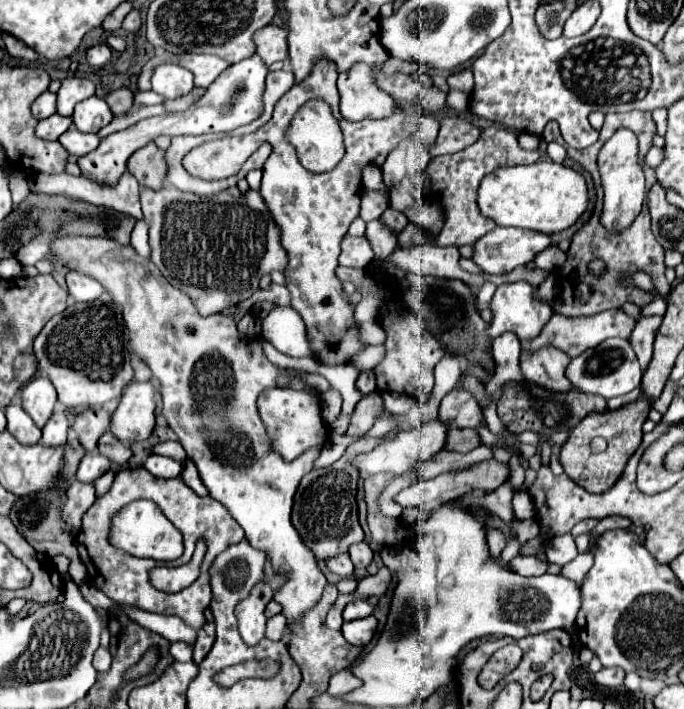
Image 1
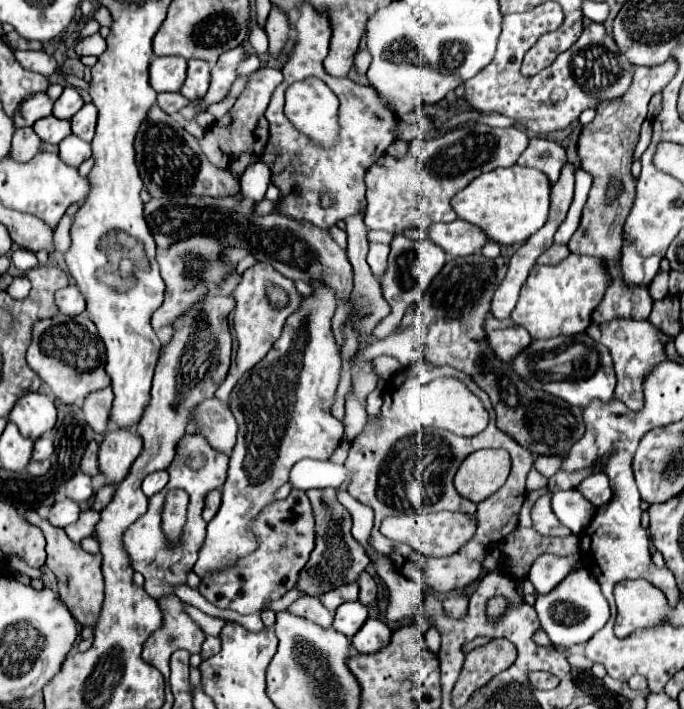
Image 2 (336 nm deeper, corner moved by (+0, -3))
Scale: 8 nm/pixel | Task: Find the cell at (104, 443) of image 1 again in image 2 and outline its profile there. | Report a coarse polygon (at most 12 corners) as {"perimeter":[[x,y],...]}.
{"perimeter":[[98,444],[86,446],[80,470],[98,476]]}

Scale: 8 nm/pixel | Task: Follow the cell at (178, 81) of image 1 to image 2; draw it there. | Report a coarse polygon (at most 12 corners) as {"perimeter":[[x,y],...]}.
{"perimeter":[[152,58],[150,86],[178,92],[186,80],[186,60]]}

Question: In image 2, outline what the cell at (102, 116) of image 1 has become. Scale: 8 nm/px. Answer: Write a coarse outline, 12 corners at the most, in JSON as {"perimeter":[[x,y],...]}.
{"perimeter":[[84,104],[72,118],[72,132],[92,142],[96,106]]}

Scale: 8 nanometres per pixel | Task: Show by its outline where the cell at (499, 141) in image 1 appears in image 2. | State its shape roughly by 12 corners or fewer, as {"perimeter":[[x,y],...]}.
{"perimeter":[[520,128],[416,138],[366,174],[368,230],[454,222],[450,200],[516,164]]}

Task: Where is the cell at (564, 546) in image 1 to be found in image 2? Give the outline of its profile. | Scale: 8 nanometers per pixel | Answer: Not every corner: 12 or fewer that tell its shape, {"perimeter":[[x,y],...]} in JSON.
{"perimeter":[[540,554],[528,572],[538,594],[580,564],[574,556]]}

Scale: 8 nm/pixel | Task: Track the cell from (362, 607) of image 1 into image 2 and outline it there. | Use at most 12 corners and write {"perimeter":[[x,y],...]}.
{"perimeter":[[344,602],[334,628],[352,638],[368,618],[362,602]]}

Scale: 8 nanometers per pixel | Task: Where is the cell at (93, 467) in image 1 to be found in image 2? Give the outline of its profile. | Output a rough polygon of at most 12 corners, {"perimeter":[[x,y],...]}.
{"perimeter":[[78,472],[66,482],[66,496],[88,502],[94,494],[92,478]]}

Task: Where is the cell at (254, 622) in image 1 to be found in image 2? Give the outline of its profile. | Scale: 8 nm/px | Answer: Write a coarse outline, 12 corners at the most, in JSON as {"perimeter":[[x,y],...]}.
{"perimeter":[[306,492],[262,512],[260,546],[200,584],[256,614],[298,584],[314,550]]}

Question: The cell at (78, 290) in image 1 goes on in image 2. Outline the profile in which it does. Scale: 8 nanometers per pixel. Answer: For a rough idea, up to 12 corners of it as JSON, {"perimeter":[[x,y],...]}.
{"perimeter":[[76,284],[56,292],[56,304],[66,316],[86,310],[86,300]]}

